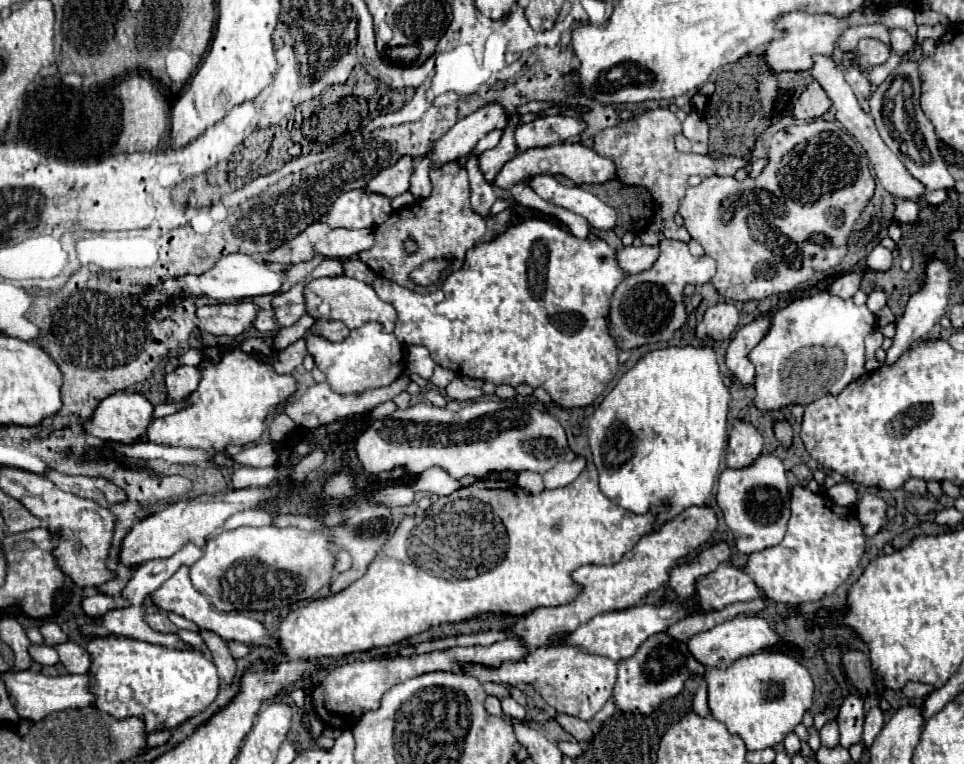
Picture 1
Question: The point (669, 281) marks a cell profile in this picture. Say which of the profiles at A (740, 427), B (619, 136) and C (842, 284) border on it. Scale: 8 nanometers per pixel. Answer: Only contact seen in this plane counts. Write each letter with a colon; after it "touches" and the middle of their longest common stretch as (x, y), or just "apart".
A: apart
B: touches (677, 240)
C: apart

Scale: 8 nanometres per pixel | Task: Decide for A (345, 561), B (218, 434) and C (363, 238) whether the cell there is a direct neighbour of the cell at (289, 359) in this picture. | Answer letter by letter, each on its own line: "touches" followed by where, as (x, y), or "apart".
A: apart
B: touches (279, 373)
C: apart

